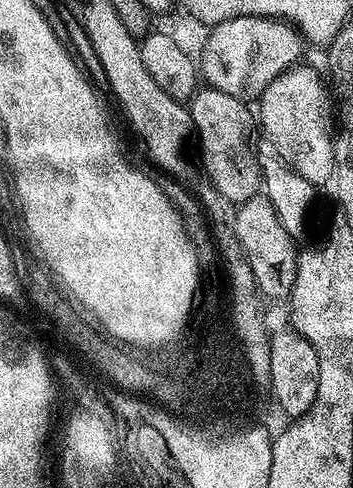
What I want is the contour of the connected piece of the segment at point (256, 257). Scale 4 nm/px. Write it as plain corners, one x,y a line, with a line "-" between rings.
260,194
238,205
235,210
235,233
247,255
249,266
253,266
253,278
259,289
272,301
286,301
297,278
299,252
295,248
296,237
291,236
285,226
281,226
281,218
277,218
273,202

